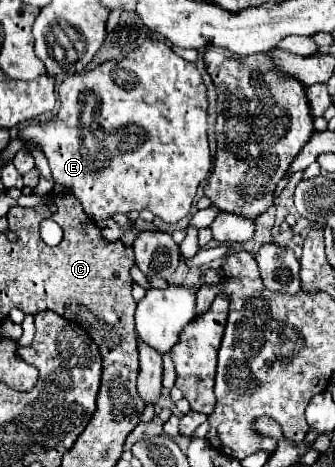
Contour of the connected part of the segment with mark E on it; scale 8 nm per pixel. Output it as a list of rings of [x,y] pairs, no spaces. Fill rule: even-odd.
[[[158,39],[144,41],[136,51],[106,61],[92,71],[68,75],[60,87],[58,113],[38,125],[28,125],[19,138],[34,141],[46,155],[56,187],[70,189],[82,203],[84,213],[94,219],[110,219],[114,213],[130,213],[148,209],[166,223],[176,223],[192,207],[198,185],[212,169],[210,147],[206,137],[208,95],[206,85],[194,63],[178,57],[170,45]],[[98,123],[98,149],[84,147],[90,127]]]

